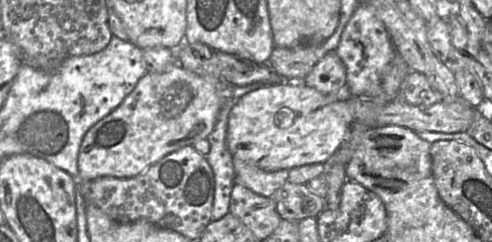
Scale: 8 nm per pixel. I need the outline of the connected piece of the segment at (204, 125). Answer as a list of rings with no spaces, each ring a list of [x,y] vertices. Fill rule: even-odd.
[[[179,64],[163,73],[146,72],[123,102],[85,134],[78,155],[77,186],[101,176],[137,176],[170,153],[193,146],[198,140],[207,139],[215,127],[223,103],[224,97],[214,85]]]

